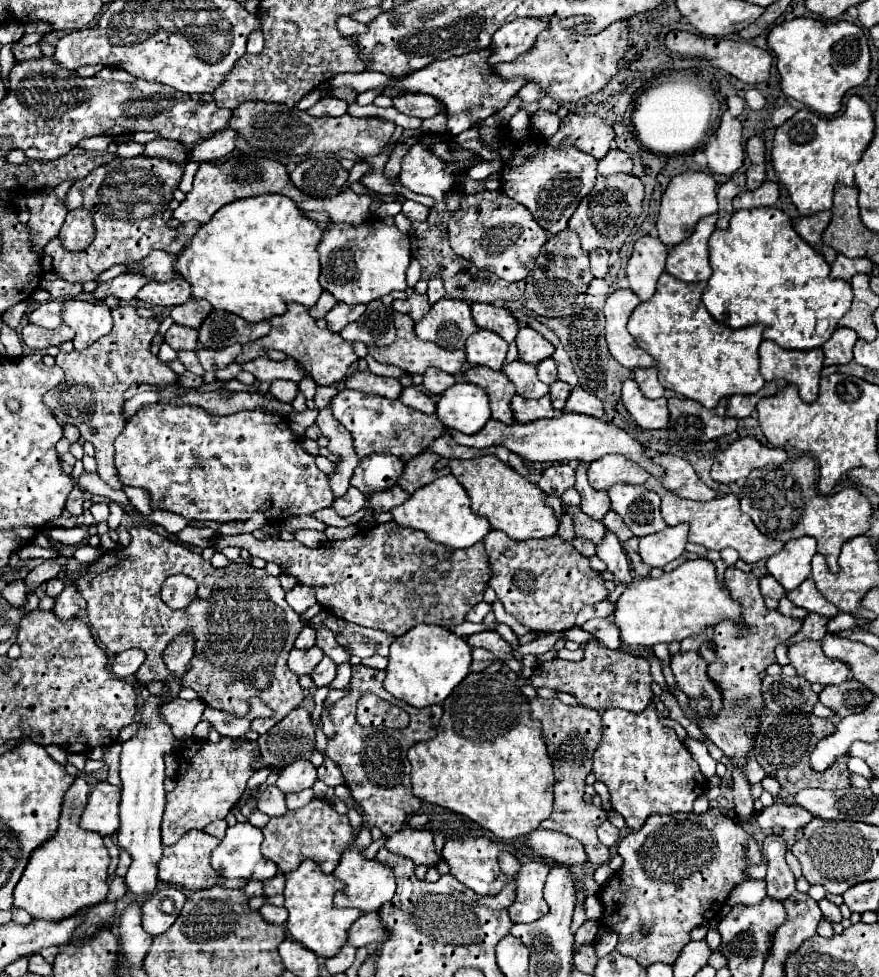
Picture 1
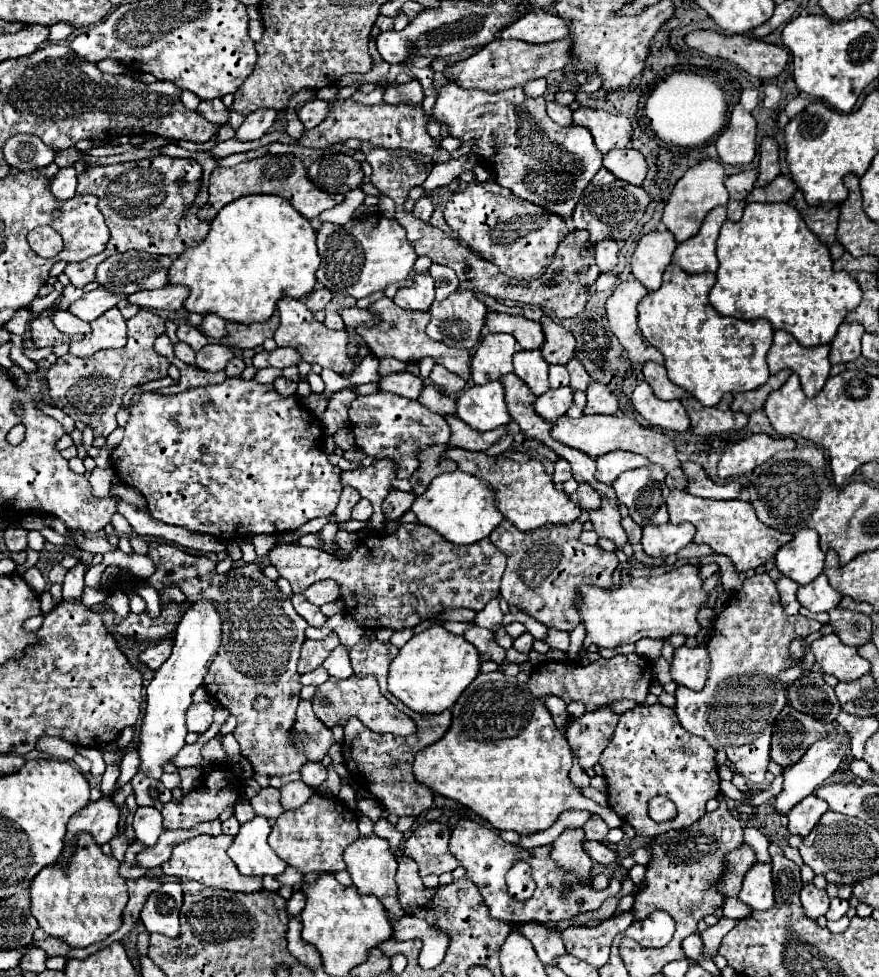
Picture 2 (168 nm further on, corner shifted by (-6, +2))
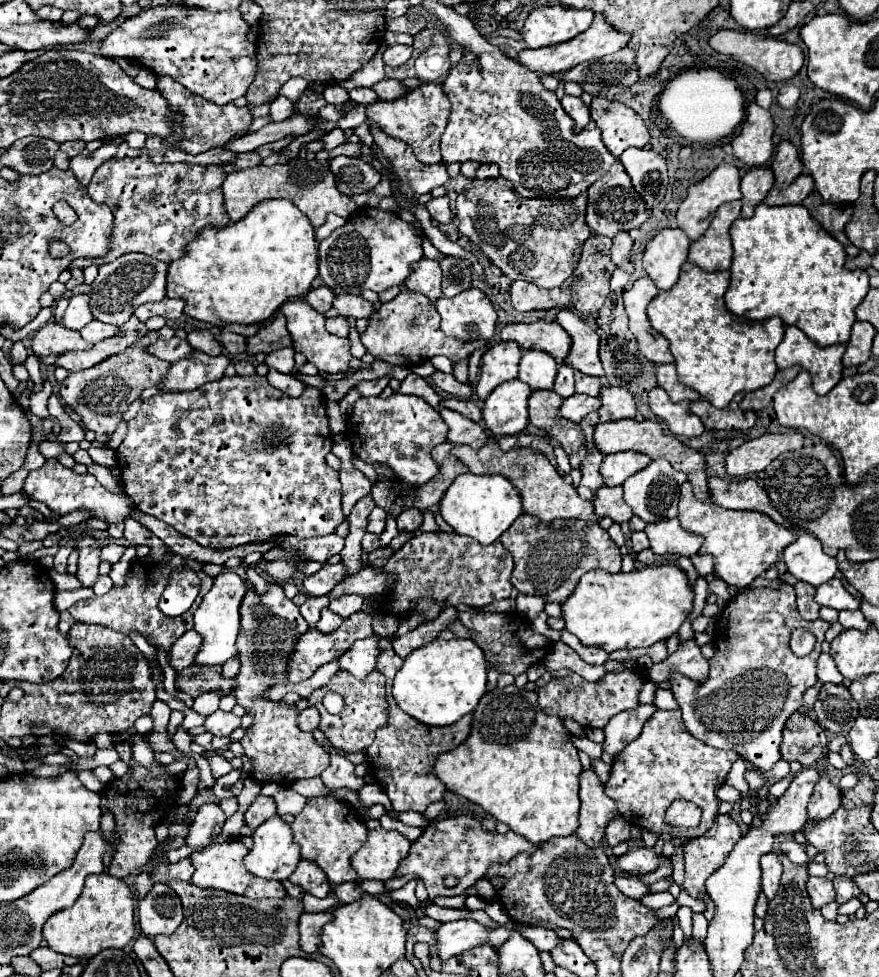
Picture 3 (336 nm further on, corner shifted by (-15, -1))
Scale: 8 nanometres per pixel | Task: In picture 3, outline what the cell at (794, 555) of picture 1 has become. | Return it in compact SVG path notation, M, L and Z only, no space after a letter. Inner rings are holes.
M803 532L783 550L787 570L801 582L821 586L837 574L837 560L821 550L819 538Z

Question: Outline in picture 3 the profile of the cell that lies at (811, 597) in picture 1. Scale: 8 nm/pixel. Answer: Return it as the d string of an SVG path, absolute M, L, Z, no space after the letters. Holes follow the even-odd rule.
M837 576L817 588L815 602L819 606L829 606L829 608L835 608L835 610L857 610L859 608L859 600L853 598L845 590L841 578L837 578Z

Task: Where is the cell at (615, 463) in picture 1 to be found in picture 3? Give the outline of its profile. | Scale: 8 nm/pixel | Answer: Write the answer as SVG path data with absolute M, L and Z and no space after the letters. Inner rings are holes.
M617 452L605 456L601 464L601 476L605 480L605 486L623 484L631 474L643 470L649 462L651 458L639 452Z

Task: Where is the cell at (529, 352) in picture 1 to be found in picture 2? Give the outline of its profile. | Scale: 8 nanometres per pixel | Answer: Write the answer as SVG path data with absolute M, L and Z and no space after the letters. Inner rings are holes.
M542 315L540 323L542 323L544 335L546 335L546 343L540 349L544 359L548 363L566 365L570 361L570 357L574 357L574 353L576 353L576 337L572 335L572 331L558 325L548 315Z

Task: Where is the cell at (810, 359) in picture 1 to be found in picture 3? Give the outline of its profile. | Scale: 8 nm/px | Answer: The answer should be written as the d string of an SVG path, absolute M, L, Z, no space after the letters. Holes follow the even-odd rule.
M787 326L783 342L777 348L775 362L781 370L793 364L803 366L813 378L813 390L825 396L841 380L843 352L845 344L823 348L811 342L797 326Z

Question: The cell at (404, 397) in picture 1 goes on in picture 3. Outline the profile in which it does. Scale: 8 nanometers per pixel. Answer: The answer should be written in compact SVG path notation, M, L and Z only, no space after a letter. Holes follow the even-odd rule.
M445 398L445 400L441 400L441 404L439 404L439 406L441 406L441 408L451 408L451 410L455 410L455 412L459 412L459 414L467 416L469 420L481 422L481 408L479 408L475 402L471 402L471 400Z

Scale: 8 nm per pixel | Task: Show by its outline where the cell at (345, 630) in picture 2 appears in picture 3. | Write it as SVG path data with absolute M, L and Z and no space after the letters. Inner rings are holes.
M325 608L321 612L321 620L315 624L315 628L323 634L329 634L329 632L335 632L341 626L341 622L343 622L343 618L339 614L333 614L329 608Z

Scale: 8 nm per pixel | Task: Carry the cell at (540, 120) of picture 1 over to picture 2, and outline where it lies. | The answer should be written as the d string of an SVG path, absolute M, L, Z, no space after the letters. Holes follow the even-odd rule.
M548 101L548 115L558 125L572 125L572 109L568 105L560 105L558 101Z

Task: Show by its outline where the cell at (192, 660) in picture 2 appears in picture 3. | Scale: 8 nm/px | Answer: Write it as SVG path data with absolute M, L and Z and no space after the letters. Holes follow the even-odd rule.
M221 572L213 580L213 588L203 596L201 606L195 610L193 630L203 638L199 652L195 654L195 666L221 666L237 652L235 638L239 632L239 602L245 594L245 580L237 572Z

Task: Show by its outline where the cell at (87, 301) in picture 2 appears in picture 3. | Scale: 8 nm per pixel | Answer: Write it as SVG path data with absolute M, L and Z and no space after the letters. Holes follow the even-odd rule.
M87 294L71 296L61 324L71 330L81 330L91 320L93 320L93 314L91 314L91 304L89 304Z

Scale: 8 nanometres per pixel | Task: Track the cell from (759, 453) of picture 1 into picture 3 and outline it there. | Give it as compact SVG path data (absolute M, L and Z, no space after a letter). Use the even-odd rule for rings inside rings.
M787 432L787 434L763 434L755 440L741 444L739 448L731 450L727 456L727 474L729 476L747 476L767 468L771 460L775 460L783 452L803 448L803 434L801 432Z

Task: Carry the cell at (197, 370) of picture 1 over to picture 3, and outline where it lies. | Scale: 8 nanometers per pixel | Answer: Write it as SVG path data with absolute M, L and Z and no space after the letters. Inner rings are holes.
M173 336L171 340L159 340L155 342L155 346L151 346L151 354L155 354L157 358L163 358L167 362L179 362L183 358L187 358L189 354L193 354L193 348L189 346L187 340L179 340L177 336Z

